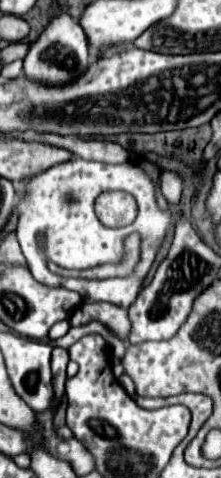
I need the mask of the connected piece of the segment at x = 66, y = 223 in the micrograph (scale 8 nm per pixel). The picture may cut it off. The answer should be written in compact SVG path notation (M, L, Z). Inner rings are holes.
M71 158L69 162L57 164L39 176L31 178L27 186L17 186L17 210L19 210L19 222L17 222L17 240L21 244L21 252L27 258L31 274L47 284L47 286L65 286L67 290L79 292L83 302L111 302L121 308L129 308L139 290L141 280L145 272L149 272L155 254L165 238L167 228L173 226L173 214L171 210L159 210L155 202L153 182L149 176L133 162L125 164L101 164L101 162L89 162L83 158ZM105 190L125 190L131 192L131 196L137 200L139 214L133 224L127 228L109 228L99 222L95 216L93 204L95 198ZM131 230L139 232L145 240L145 252L141 264L135 268L135 272L127 278L109 278L109 280L81 280L81 278L59 278L53 272L49 272L47 262L55 262L61 268L93 268L101 264L115 264L121 256L121 244L131 234Z

